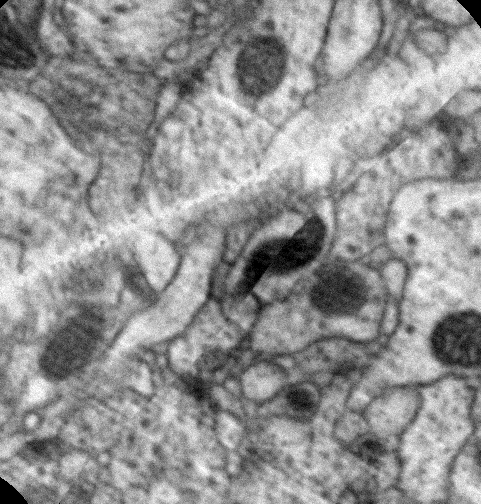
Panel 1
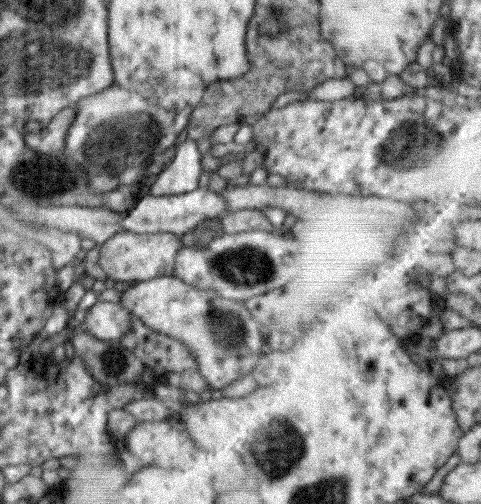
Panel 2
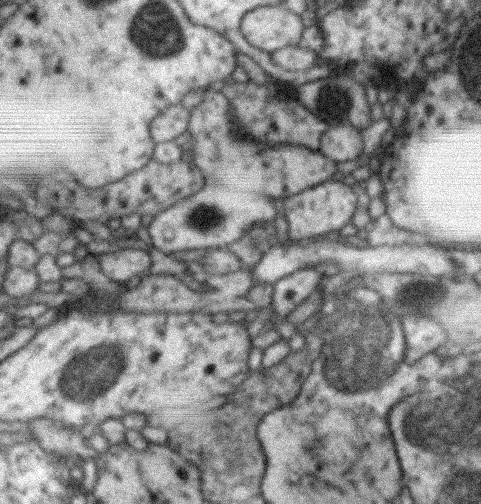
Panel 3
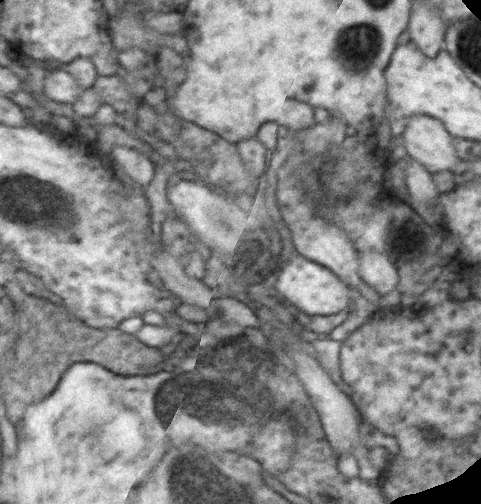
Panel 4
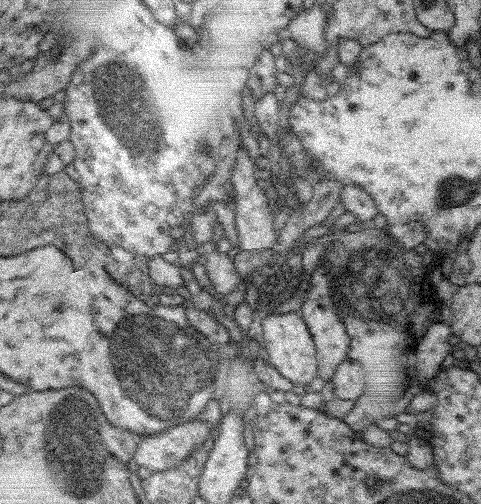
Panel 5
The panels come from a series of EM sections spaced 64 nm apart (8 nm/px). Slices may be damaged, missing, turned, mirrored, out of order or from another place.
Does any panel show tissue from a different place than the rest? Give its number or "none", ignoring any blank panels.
none

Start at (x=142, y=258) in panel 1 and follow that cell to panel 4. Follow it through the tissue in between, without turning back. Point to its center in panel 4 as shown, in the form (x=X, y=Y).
(x=230, y=308)

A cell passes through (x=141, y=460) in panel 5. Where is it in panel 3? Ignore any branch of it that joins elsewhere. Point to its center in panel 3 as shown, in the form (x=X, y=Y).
(x=421, y=334)

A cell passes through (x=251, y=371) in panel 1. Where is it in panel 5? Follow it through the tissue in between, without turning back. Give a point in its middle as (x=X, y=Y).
(x=348, y=380)

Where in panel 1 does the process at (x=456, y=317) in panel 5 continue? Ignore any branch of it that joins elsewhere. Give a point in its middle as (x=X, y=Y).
(x=390, y=412)

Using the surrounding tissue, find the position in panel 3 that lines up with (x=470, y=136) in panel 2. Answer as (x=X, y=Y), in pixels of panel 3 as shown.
(x=31, y=394)

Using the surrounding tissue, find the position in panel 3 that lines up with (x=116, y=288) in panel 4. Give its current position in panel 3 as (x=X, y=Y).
(x=219, y=352)

